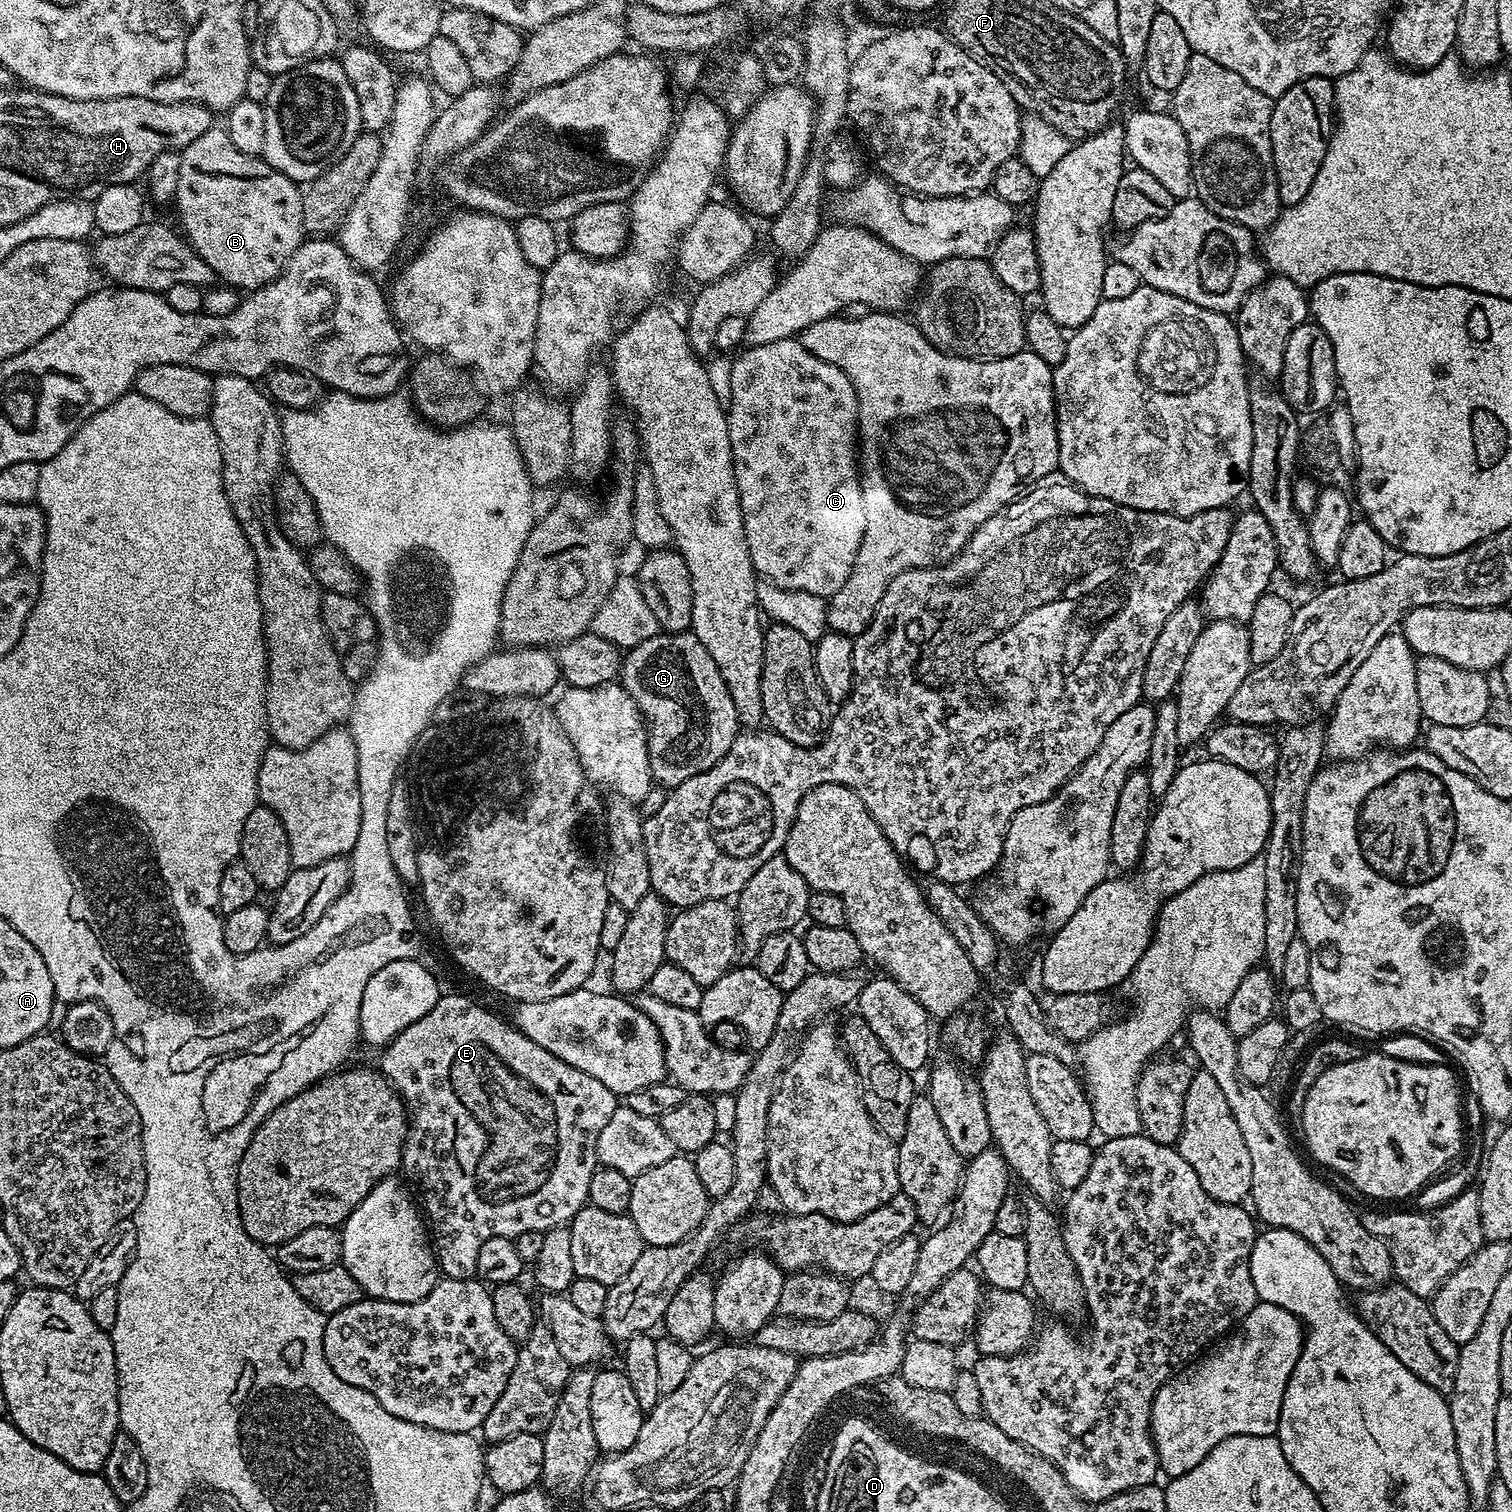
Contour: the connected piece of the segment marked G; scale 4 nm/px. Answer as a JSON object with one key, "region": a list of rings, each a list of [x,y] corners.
{"region":[[[691,630],[657,634],[627,649],[620,662],[618,683],[626,690],[626,694],[630,694],[644,718],[648,730],[650,774],[653,781],[665,790],[676,788],[686,782],[686,778],[694,778],[694,774],[710,770],[710,766],[717,764],[736,740],[738,721],[734,702],[726,690],[726,684],[722,682],[722,674],[714,658],[710,658],[710,650],[698,642]]]}

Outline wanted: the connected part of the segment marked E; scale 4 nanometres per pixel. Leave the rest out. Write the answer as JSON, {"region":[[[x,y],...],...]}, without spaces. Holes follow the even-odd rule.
{"region":[[[448,994],[441,995],[439,1002],[434,1006],[434,1010],[422,1014],[422,1018],[418,1018],[418,1022],[406,1026],[389,1044],[383,1045],[381,1052],[384,1053],[380,1056],[380,1064],[378,1063],[379,1071],[384,1073],[384,1077],[399,1092],[405,1108],[408,1109],[410,1127],[404,1143],[402,1172],[407,1183],[418,1193],[423,1215],[430,1225],[430,1240],[434,1245],[436,1263],[439,1271],[447,1279],[472,1280],[478,1266],[478,1250],[482,1250],[482,1242],[487,1242],[489,1238],[495,1236],[515,1238],[527,1231],[545,1233],[550,1228],[567,1225],[574,1218],[574,1214],[578,1214],[578,1210],[588,1204],[590,1178],[598,1167],[596,1139],[598,1134],[602,1134],[602,1126],[606,1126],[606,1122],[610,1122],[610,1118],[618,1106],[616,1093],[606,1090],[606,1086],[602,1086],[602,1082],[598,1082],[598,1078],[590,1078],[590,1074],[582,1074],[582,1070],[574,1070],[574,1066],[562,1062],[562,1058],[554,1058],[554,1054],[542,1050],[542,1046],[530,1042],[530,1038],[526,1038],[521,1032],[517,1032],[507,1019],[499,1020],[494,1013],[487,1012],[482,1005],[471,1004],[464,996],[448,996]],[[446,1072],[448,1072],[450,1092],[454,1094],[458,1104],[470,1116],[480,1118],[490,1128],[488,1132],[456,1132],[456,1140],[454,1140],[454,1132],[448,1132],[448,1134],[442,1132],[442,1120],[438,1120],[438,1106],[434,1102],[438,1098],[442,1098],[442,1094],[446,1092],[444,1090],[446,1088]]]}

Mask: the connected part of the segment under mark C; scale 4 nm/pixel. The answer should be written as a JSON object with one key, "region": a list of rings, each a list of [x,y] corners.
{"region":[[[796,338],[766,342],[762,346],[748,346],[740,354],[741,356],[733,362],[732,369],[728,372],[726,411],[730,430],[730,450],[734,462],[734,478],[738,482],[738,498],[742,506],[742,522],[746,530],[746,546],[750,550],[752,569],[755,570],[757,577],[779,588],[831,598],[838,590],[842,590],[842,586],[846,586],[846,578],[850,578],[850,570],[854,570],[854,558],[858,558],[858,546],[862,546],[862,538],[866,534],[866,506],[862,502],[858,467],[856,391],[850,378],[842,374],[838,366],[830,366],[830,362],[822,362],[820,356],[810,354],[810,350],[806,350],[806,346],[802,346]]]}

